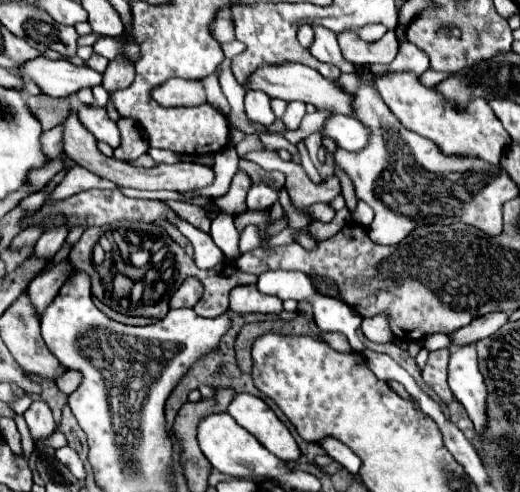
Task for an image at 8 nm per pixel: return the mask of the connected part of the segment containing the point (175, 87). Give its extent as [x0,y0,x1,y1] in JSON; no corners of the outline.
[152,78,206,106]

